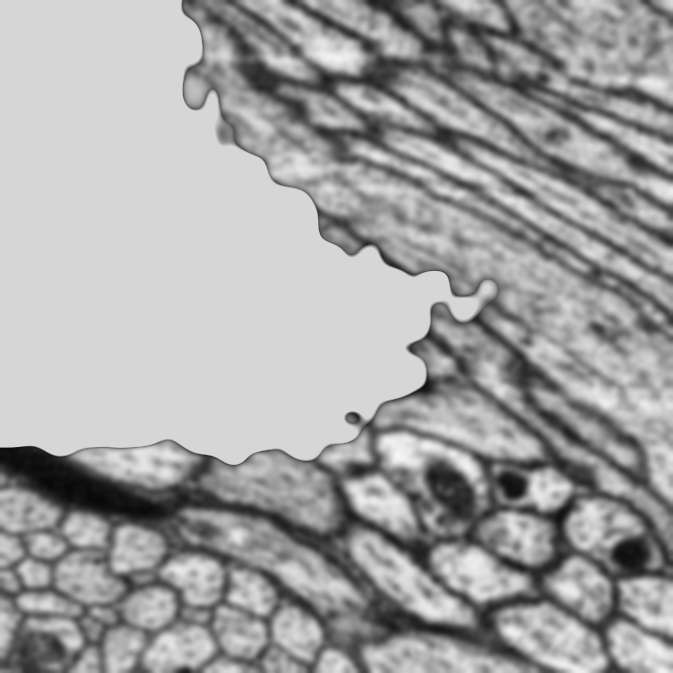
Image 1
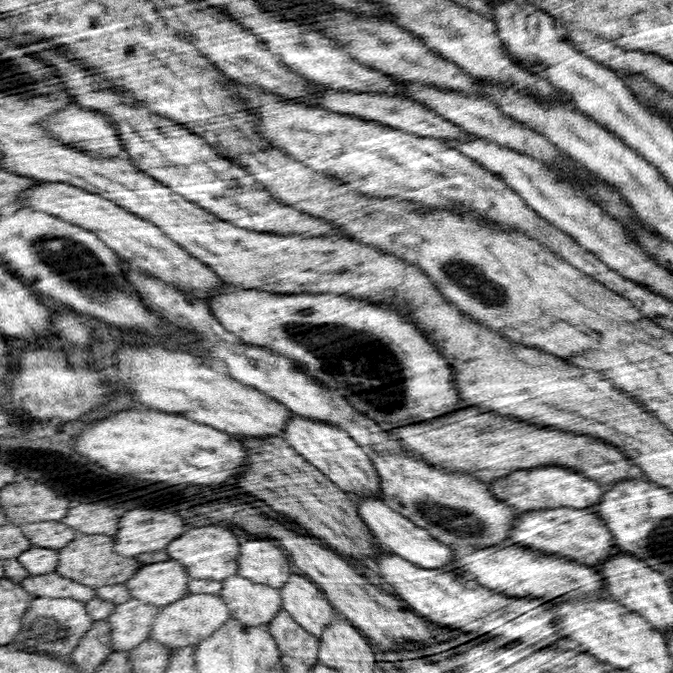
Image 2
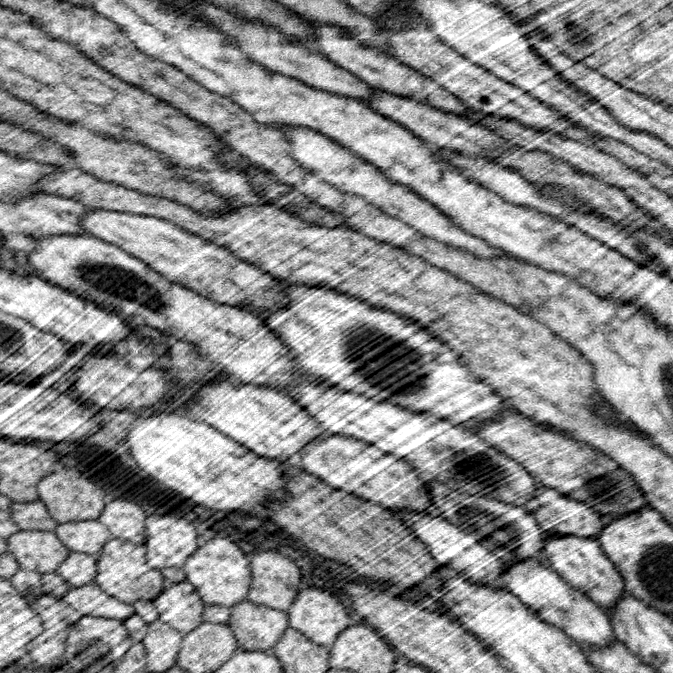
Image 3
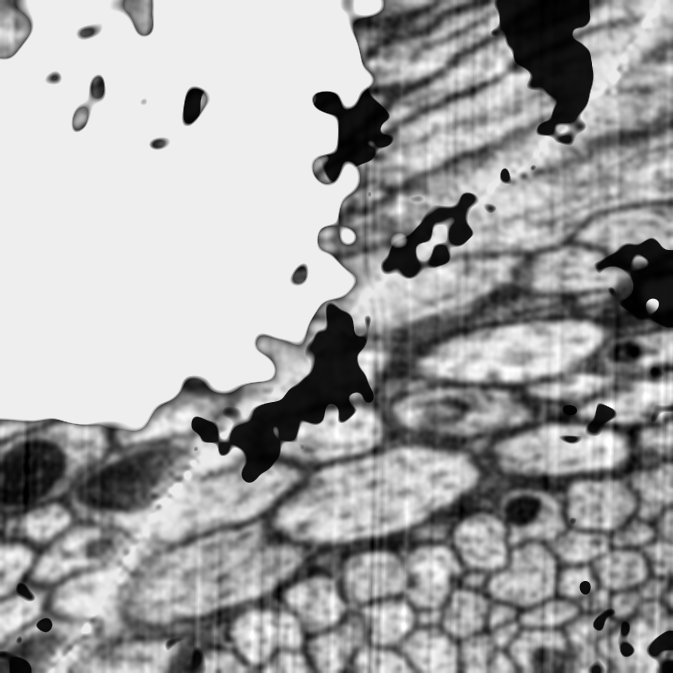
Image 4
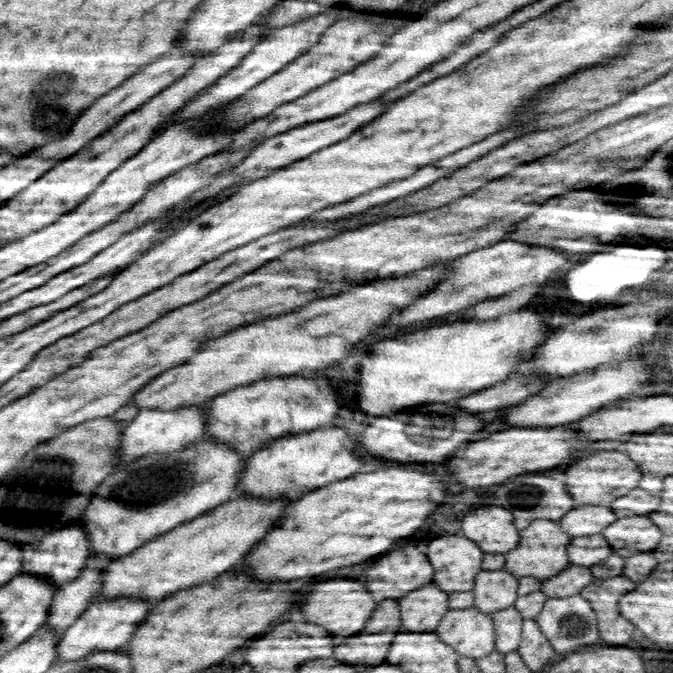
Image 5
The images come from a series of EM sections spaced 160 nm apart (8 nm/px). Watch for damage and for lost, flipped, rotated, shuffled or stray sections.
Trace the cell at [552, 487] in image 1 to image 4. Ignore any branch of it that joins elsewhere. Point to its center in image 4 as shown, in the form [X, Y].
[39, 527]

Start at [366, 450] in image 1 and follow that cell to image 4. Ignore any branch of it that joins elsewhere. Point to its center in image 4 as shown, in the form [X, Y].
[238, 498]

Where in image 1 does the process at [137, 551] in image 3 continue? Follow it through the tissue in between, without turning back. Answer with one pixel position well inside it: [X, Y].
[79, 575]

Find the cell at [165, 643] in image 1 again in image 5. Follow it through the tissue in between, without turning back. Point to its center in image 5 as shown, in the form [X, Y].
[471, 633]

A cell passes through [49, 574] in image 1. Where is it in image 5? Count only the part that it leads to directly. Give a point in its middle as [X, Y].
[585, 551]

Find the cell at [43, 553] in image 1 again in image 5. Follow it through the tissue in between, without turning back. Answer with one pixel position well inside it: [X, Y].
[587, 519]

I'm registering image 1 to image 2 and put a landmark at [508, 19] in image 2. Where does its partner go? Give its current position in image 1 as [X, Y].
[477, 43]

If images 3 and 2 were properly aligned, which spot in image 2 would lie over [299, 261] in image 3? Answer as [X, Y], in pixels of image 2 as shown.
[291, 278]

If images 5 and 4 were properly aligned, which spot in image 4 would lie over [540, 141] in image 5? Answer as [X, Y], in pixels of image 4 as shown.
[568, 157]

